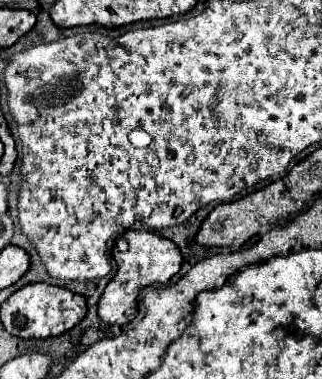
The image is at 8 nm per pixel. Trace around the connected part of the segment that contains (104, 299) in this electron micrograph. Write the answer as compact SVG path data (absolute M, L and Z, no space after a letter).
M132 229L126 231L120 239L116 239L112 257L118 269L98 301L98 317L104 323L116 323L116 325L126 325L136 317L138 309L136 299L144 287L168 283L180 271L182 265L182 255L178 247L172 241L158 237L150 231L132 231Z

